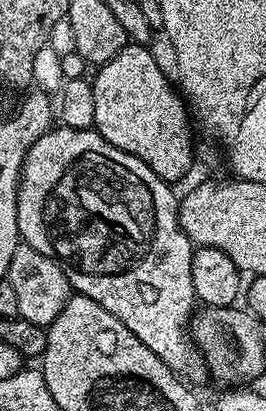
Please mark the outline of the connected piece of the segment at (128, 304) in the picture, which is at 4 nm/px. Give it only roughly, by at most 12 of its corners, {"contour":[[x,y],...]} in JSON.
{"contour":[[95,128],[41,132],[23,244],[177,375],[199,370],[173,186]]}

